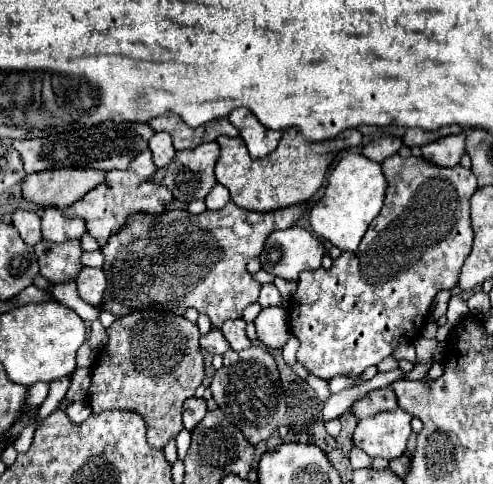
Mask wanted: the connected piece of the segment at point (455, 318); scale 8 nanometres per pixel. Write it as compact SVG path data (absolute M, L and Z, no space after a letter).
M452 296L452 298L450 298L450 304L448 304L448 312L446 312L448 324L450 324L450 326L460 324L460 320L462 320L466 314L468 314L468 306L466 306L464 298Z

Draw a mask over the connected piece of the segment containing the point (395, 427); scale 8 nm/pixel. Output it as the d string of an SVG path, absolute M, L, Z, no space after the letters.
M400 408L360 420L350 438L352 446L362 448L370 458L400 458L406 450L408 436L412 432L410 420L412 416Z

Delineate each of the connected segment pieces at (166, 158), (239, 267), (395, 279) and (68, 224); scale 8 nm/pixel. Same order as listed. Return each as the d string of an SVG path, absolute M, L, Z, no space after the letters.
M156 132L156 134L150 138L148 146L150 146L150 150L152 150L152 160L154 160L154 164L156 164L158 168L170 164L170 160L172 160L174 154L176 154L176 150L174 150L174 146L172 146L172 138L170 138L168 132Z
M228 202L222 210L206 210L198 216L186 210L164 212L162 216L130 216L130 224L116 232L108 244L102 248L104 266L108 286L102 304L98 310L112 312L116 318L122 318L130 312L138 310L168 310L174 314L186 314L188 308L196 308L200 314L206 314L216 328L220 328L228 318L242 318L242 310L258 300L260 284L248 274L246 262L250 258L260 256L266 238L274 230L284 230L294 226L298 218L290 218L290 208L282 208L276 212L250 212L236 208L234 202Z
M396 154L382 164L382 172L388 182L384 206L374 218L374 224L366 230L358 252L340 254L328 270L304 270L290 302L290 328L300 340L296 360L322 380L334 376L360 376L366 368L378 366L388 358L396 346L416 342L422 336L434 296L458 284L460 268L472 252L474 232L470 226L470 198L476 192L476 176L472 170L462 166L440 168L422 156L402 158Z
M46 208L42 216L42 236L48 242L66 242L78 240L86 232L84 220L80 218L64 218L58 208Z

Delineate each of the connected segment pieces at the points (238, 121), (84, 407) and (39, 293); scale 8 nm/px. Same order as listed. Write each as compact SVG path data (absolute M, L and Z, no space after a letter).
M236 108L228 118L240 130L240 136L244 138L248 152L254 160L268 156L282 138L280 130L264 128L248 108Z
M72 402L66 408L66 414L68 414L68 418L70 418L72 424L82 424L92 412L90 412L90 406L86 402Z
M30 286L16 296L16 306L24 306L28 302L46 302L46 300L52 300L52 294L48 290L40 290L36 286Z

